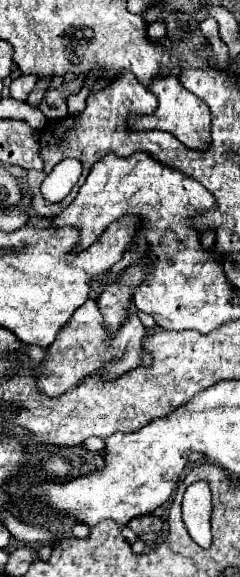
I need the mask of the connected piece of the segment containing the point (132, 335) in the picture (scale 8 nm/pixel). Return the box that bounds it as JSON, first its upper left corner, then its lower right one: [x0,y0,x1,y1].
[38,300,152,396]

